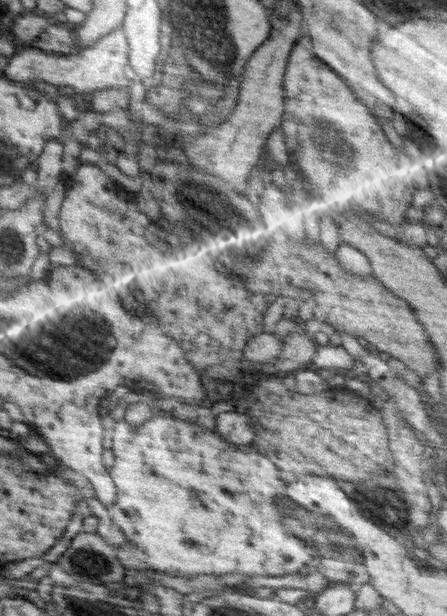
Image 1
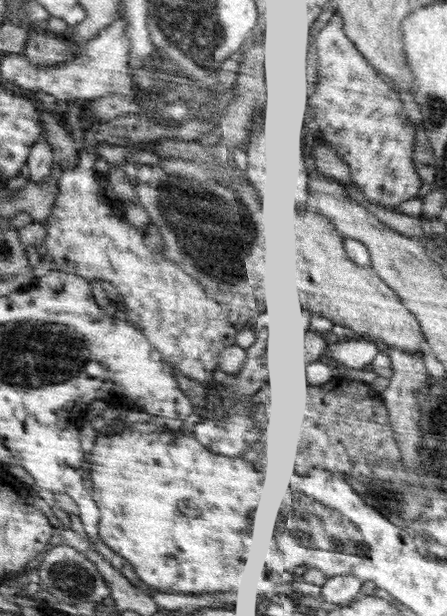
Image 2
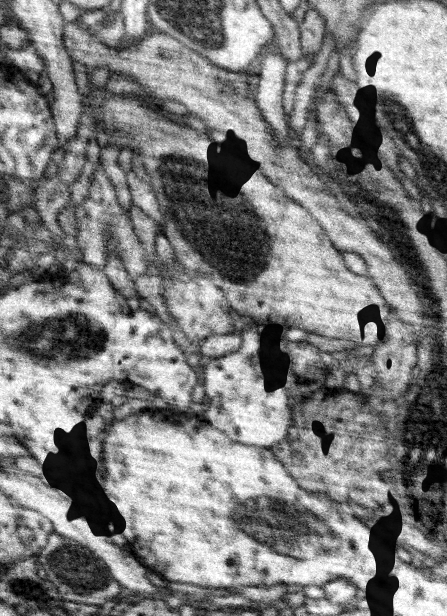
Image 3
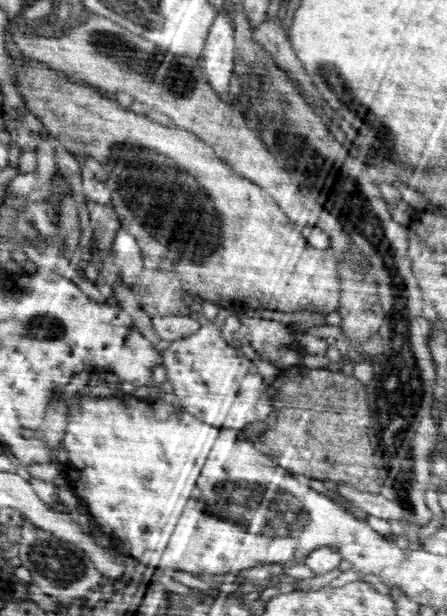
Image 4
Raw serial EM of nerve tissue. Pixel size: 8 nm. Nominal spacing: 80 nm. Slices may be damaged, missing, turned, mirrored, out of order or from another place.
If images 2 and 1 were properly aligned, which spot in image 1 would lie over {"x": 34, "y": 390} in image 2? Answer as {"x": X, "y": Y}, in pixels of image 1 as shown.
{"x": 61, "y": 376}

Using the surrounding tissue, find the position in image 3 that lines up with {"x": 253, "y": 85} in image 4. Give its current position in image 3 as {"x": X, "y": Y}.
{"x": 305, "y": 106}

